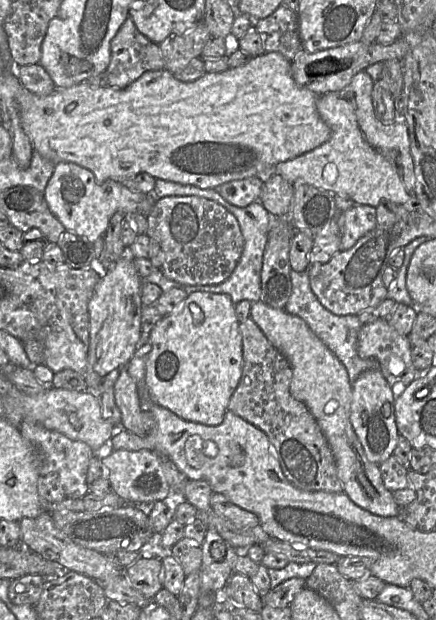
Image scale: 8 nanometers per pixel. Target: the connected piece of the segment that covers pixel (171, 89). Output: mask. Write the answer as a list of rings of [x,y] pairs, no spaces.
[[[266,52],[253,57],[247,64],[239,67],[228,68],[219,73],[206,73],[199,79],[191,82],[182,82],[166,69],[146,71],[138,79],[124,88],[111,86],[98,87],[81,82],[68,88],[56,88],[47,96],[32,93],[26,87],[17,93],[17,101],[21,108],[22,126],[28,135],[32,147],[44,158],[53,164],[59,162],[73,162],[93,172],[97,180],[115,180],[125,182],[138,173],[149,173],[155,178],[193,185],[201,189],[213,189],[232,180],[249,177],[259,177],[263,182],[275,174],[279,163],[292,160],[302,154],[314,150],[327,142],[331,137],[330,128],[320,118],[316,100],[318,96],[313,92],[300,87],[293,79],[291,72],[292,62],[278,52]]]

